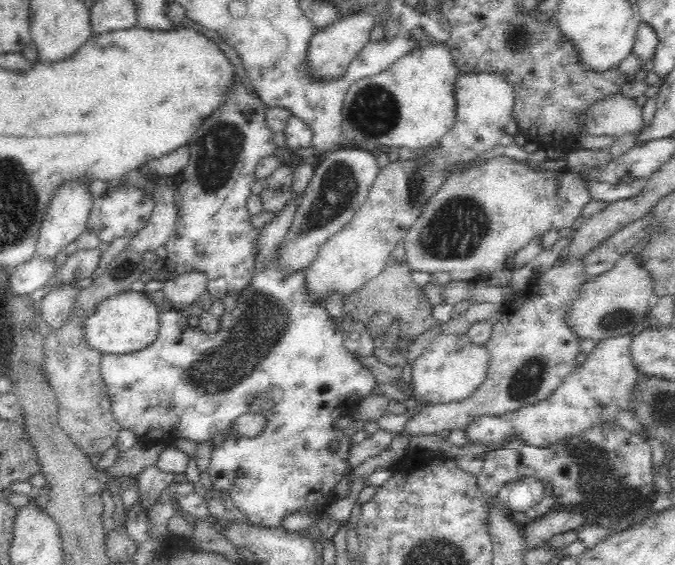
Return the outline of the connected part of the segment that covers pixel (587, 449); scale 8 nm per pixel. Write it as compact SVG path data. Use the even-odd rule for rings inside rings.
M608 420L593 424L588 428L579 430L575 435L566 435L563 439L547 445L530 445L524 441L520 433L508 436L497 447L486 451L483 467L476 475L477 485L484 494L495 496L507 482L529 476L543 482L546 488L551 489L554 503L560 508L572 510L574 506L580 506L578 510L596 510L600 516L632 516L640 512L642 508L651 506L657 498L658 491L654 486L652 476L652 449L650 443L642 439L638 434L632 434L625 430L616 421Z

